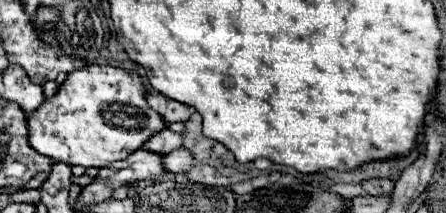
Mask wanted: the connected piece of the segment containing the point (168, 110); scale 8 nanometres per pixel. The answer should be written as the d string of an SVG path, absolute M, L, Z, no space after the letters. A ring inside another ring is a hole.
M152 93L146 97L148 105L158 111L168 123L174 123L174 121L188 121L190 115L192 115L192 109L184 103L178 103L174 99L168 99L164 97L162 93Z

